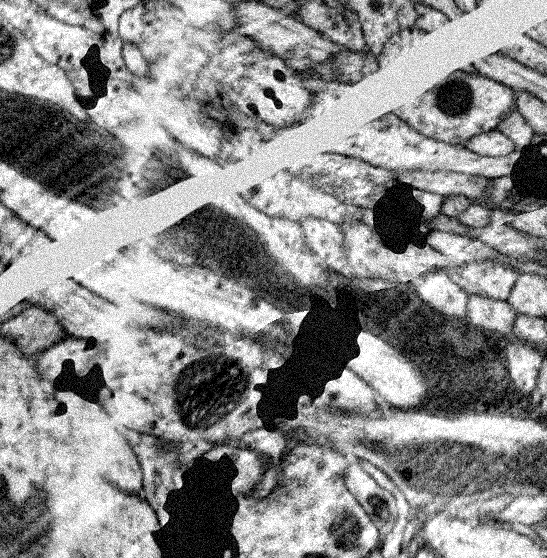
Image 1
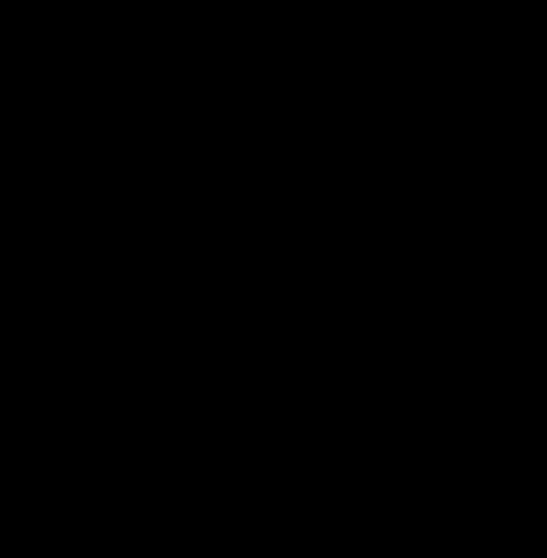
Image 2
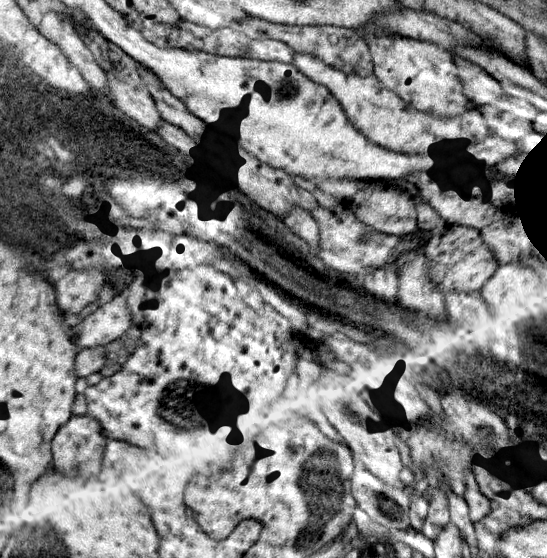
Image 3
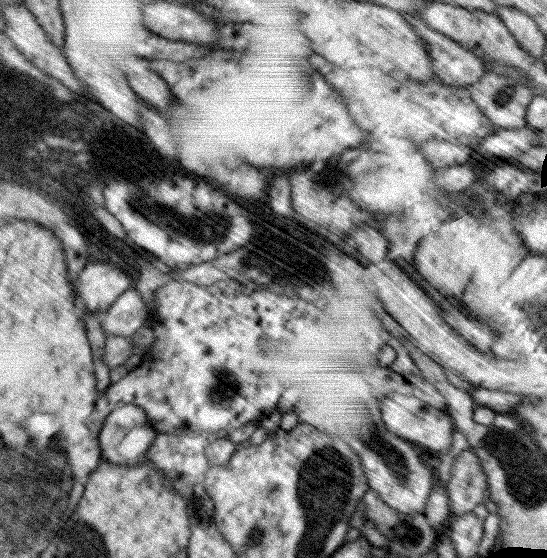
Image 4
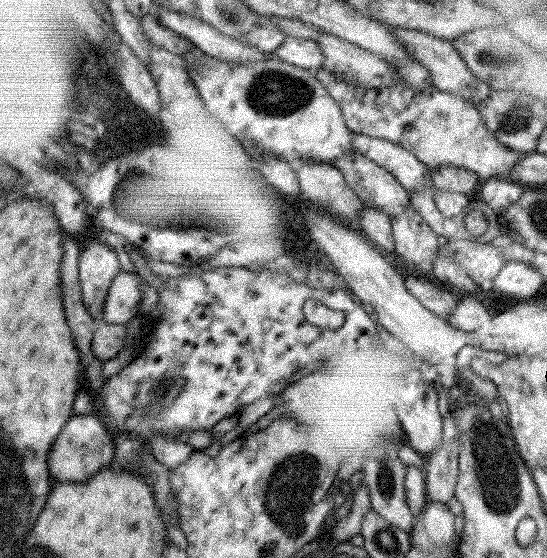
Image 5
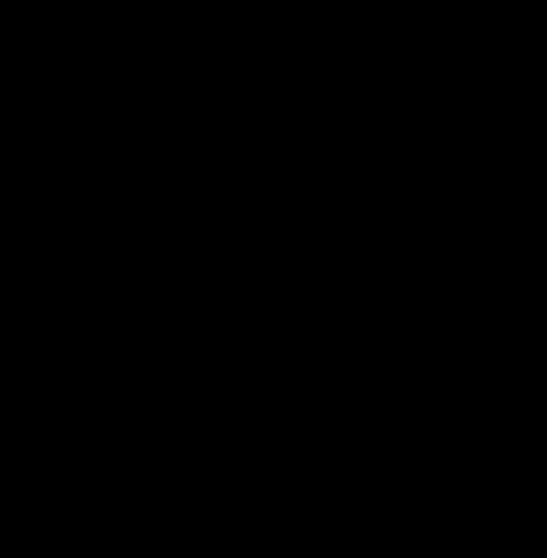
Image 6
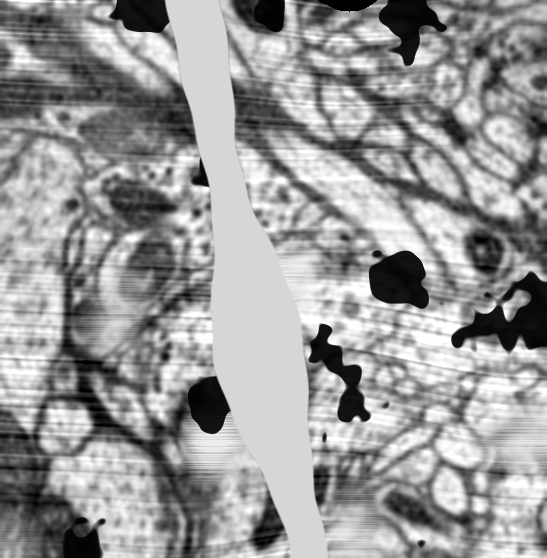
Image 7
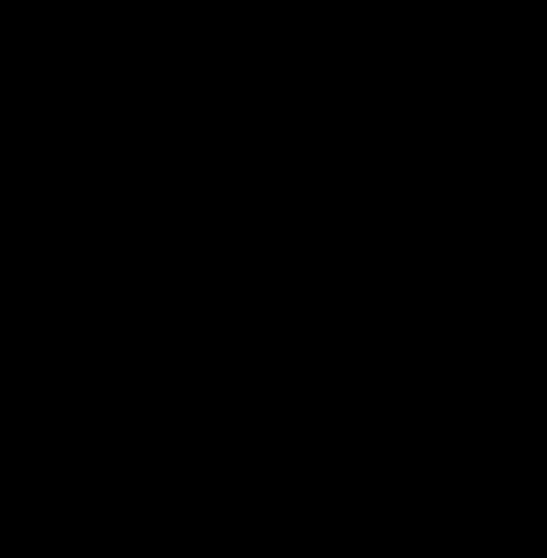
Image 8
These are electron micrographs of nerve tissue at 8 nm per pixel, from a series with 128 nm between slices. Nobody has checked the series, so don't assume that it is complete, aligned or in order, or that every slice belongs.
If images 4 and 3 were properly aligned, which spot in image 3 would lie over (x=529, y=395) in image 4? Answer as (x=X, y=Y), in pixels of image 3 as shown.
(x=511, y=378)

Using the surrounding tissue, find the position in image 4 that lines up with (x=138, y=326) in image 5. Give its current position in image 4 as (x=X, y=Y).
(x=155, y=335)

